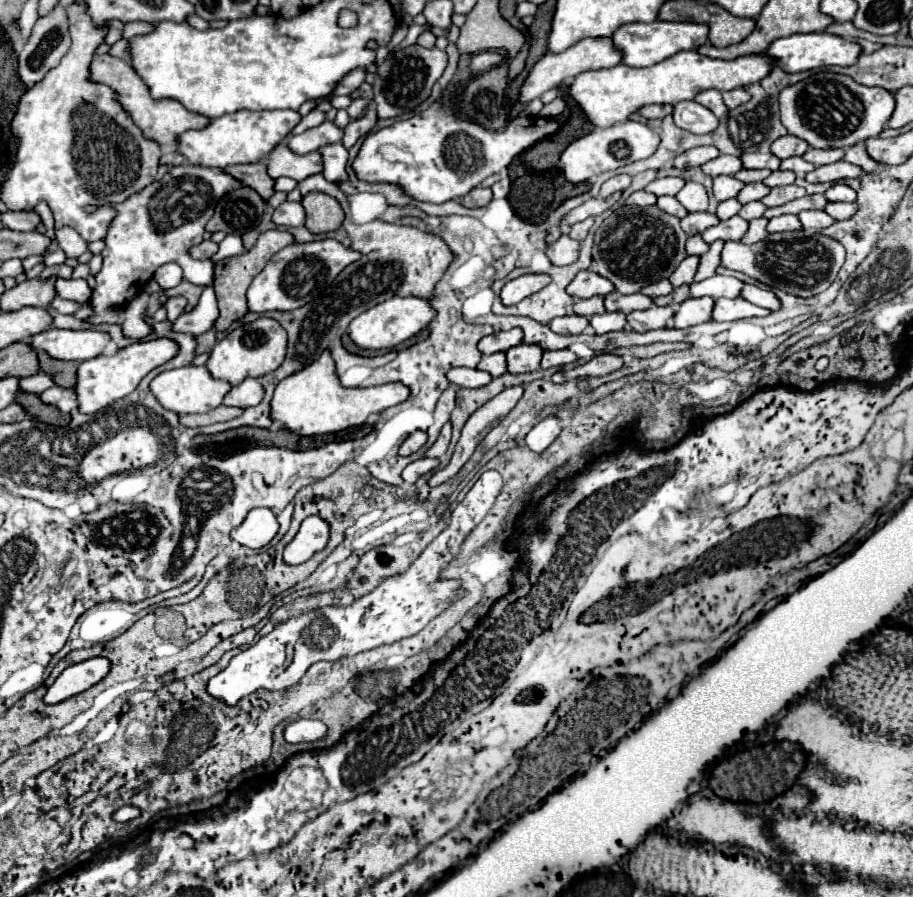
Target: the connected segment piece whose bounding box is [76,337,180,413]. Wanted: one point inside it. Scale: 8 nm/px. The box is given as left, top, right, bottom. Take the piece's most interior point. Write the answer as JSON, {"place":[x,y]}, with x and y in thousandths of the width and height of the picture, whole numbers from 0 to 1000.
{"place":[112,424]}

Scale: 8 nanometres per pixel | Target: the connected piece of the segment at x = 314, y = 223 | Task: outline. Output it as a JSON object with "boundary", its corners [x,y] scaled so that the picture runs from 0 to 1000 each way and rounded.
{"boundary":[[[337,215],[331,220],[335,233],[335,253],[340,260],[359,260],[375,253],[377,235],[372,226],[357,215]]]}

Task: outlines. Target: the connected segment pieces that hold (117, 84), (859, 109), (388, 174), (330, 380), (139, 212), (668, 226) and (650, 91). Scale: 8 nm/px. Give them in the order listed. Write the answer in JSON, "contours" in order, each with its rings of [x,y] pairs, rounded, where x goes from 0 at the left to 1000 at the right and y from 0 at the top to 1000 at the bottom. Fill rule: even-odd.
{"contours":[[[[105,61],[99,72],[99,81],[101,81],[103,90],[116,93],[127,101],[129,113],[134,115],[136,122],[140,122],[142,130],[156,144],[158,153],[169,155],[175,162],[193,164],[193,153],[197,153],[197,148],[202,148],[202,144],[223,144],[223,139],[228,139],[228,135],[230,135],[228,130],[219,128],[219,126],[210,126],[210,124],[202,122],[202,117],[197,117],[197,113],[166,110],[162,95],[151,86],[151,81],[145,77],[145,72],[129,66],[129,64]]],[[[898,79],[854,101],[854,133],[865,151],[896,166],[929,166],[940,157],[964,151],[979,124],[979,106],[964,97],[949,97],[929,84]]],[[[475,115],[469,124],[447,135],[436,135],[429,142],[405,148],[386,188],[396,202],[438,204],[442,213],[458,224],[486,226],[497,220],[508,220],[532,197],[556,186],[565,173],[596,153],[607,151],[611,142],[613,137],[609,133],[570,128],[561,133],[552,146],[532,146],[521,137],[499,130],[482,115]]],[[[355,389],[355,394],[346,402],[342,402],[342,407],[335,407],[333,411],[320,416],[320,420],[313,420],[304,427],[296,465],[326,485],[368,483],[381,476],[399,474],[407,460],[412,463],[429,452],[445,447],[447,438],[449,434],[445,429],[438,429],[436,425],[416,431],[375,431],[361,389]]],[[[193,184],[175,202],[158,208],[153,215],[140,220],[131,229],[120,226],[127,233],[127,242],[120,249],[116,278],[112,280],[114,295],[105,307],[105,320],[101,327],[103,353],[96,358],[107,360],[131,360],[131,349],[125,342],[136,342],[156,324],[156,320],[166,311],[169,302],[180,293],[195,293],[202,309],[212,318],[230,318],[234,293],[212,291],[208,287],[210,273],[217,273],[223,262],[223,251],[234,237],[234,231],[254,211],[263,211],[265,202],[250,197],[250,193],[239,188],[228,188],[219,184]]],[[[681,229],[673,233],[651,260],[648,302],[659,309],[666,309],[666,313],[670,313],[675,324],[679,324],[681,329],[699,327],[705,318],[732,311],[740,302],[745,291],[754,287],[749,278],[751,266],[754,264],[745,253],[745,244],[719,233],[719,229],[714,231]]],[[[745,57],[714,75],[697,77],[683,70],[668,75],[668,77],[653,77],[642,79],[631,86],[624,97],[627,110],[640,122],[644,133],[653,142],[670,142],[675,137],[688,135],[688,130],[712,115],[734,115],[740,117],[751,110],[760,110],[767,101],[786,99],[786,101],[802,101],[808,97],[819,97],[821,93],[835,90],[848,75],[848,66],[839,59],[835,61],[815,61],[802,68],[778,66],[762,57]]]]}

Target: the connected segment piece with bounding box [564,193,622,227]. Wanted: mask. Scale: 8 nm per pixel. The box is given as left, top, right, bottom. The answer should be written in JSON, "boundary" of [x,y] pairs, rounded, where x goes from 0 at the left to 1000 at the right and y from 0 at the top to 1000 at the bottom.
{"boundary":[[[673,215],[673,217],[664,220],[664,222],[659,222],[659,220],[648,220],[648,222],[644,222],[642,226],[637,226],[635,231],[631,231],[627,237],[622,237],[622,240],[618,242],[620,253],[624,253],[624,251],[629,251],[629,249],[633,249],[633,246],[640,246],[640,244],[644,244],[644,242],[653,242],[653,240],[662,237],[662,235],[668,233],[679,220],[681,220],[681,215]]]}

